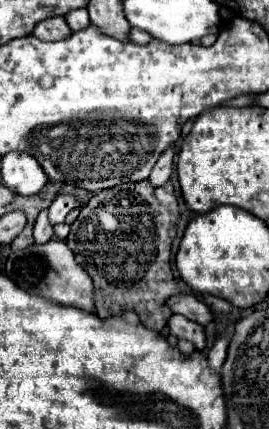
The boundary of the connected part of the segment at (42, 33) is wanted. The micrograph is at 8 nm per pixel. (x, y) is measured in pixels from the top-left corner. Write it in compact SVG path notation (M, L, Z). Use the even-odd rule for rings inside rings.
M47 18L43 22L39 22L35 26L35 32L33 32L39 40L49 40L49 42L55 42L55 40L65 40L69 38L73 32L71 28L67 26L65 18Z

